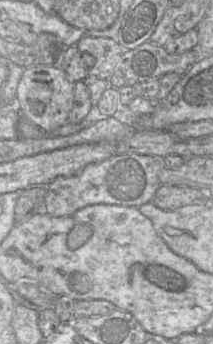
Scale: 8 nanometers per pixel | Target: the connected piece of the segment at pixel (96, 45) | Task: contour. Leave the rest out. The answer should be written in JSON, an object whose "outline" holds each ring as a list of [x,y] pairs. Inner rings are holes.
{"outline":[[[86,34],[75,46],[81,53],[88,53],[95,58],[94,66],[89,68],[89,76],[107,80],[117,68],[125,51],[116,40]]]}

